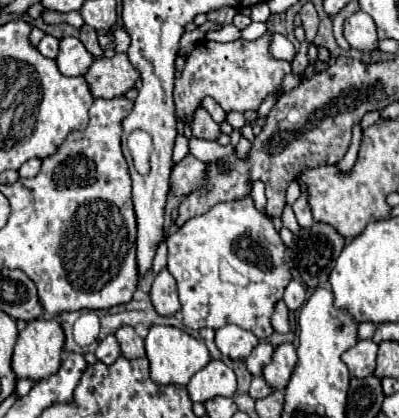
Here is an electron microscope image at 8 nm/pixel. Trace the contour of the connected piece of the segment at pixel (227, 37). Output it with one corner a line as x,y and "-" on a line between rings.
225,24
219,32
207,32
207,40
215,42
233,42
241,38
241,30
235,24

